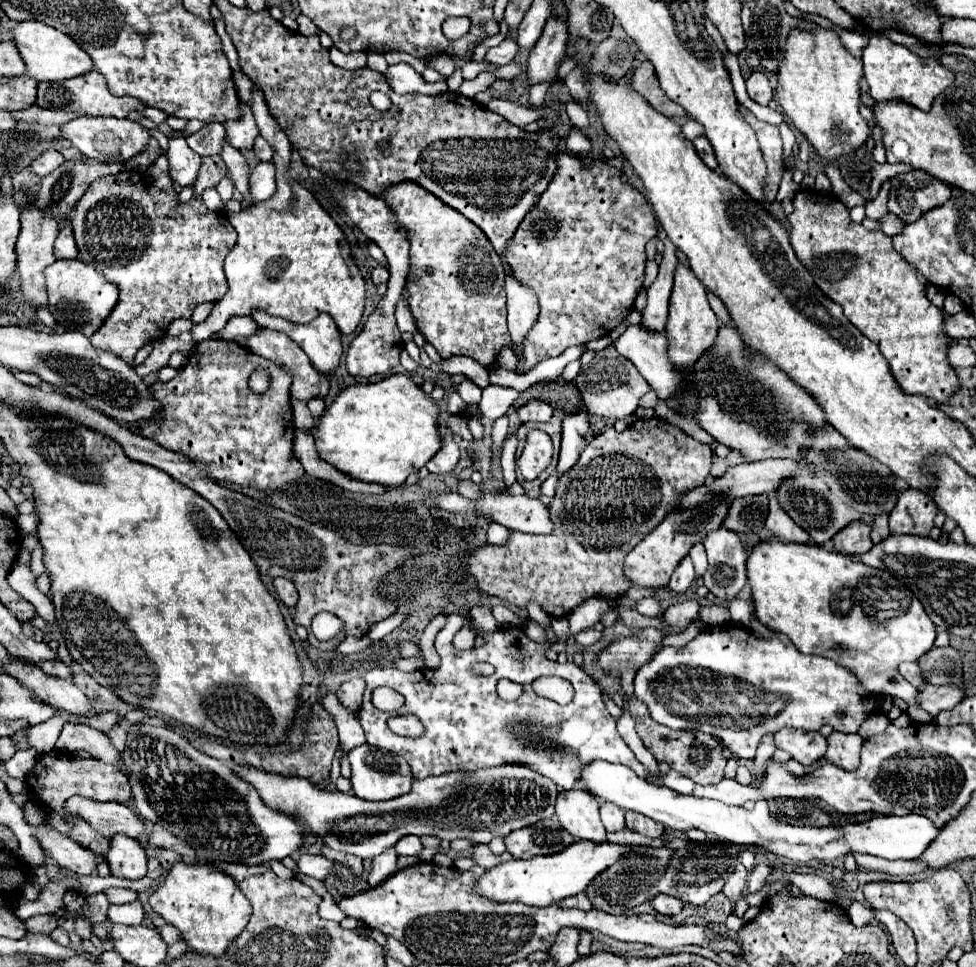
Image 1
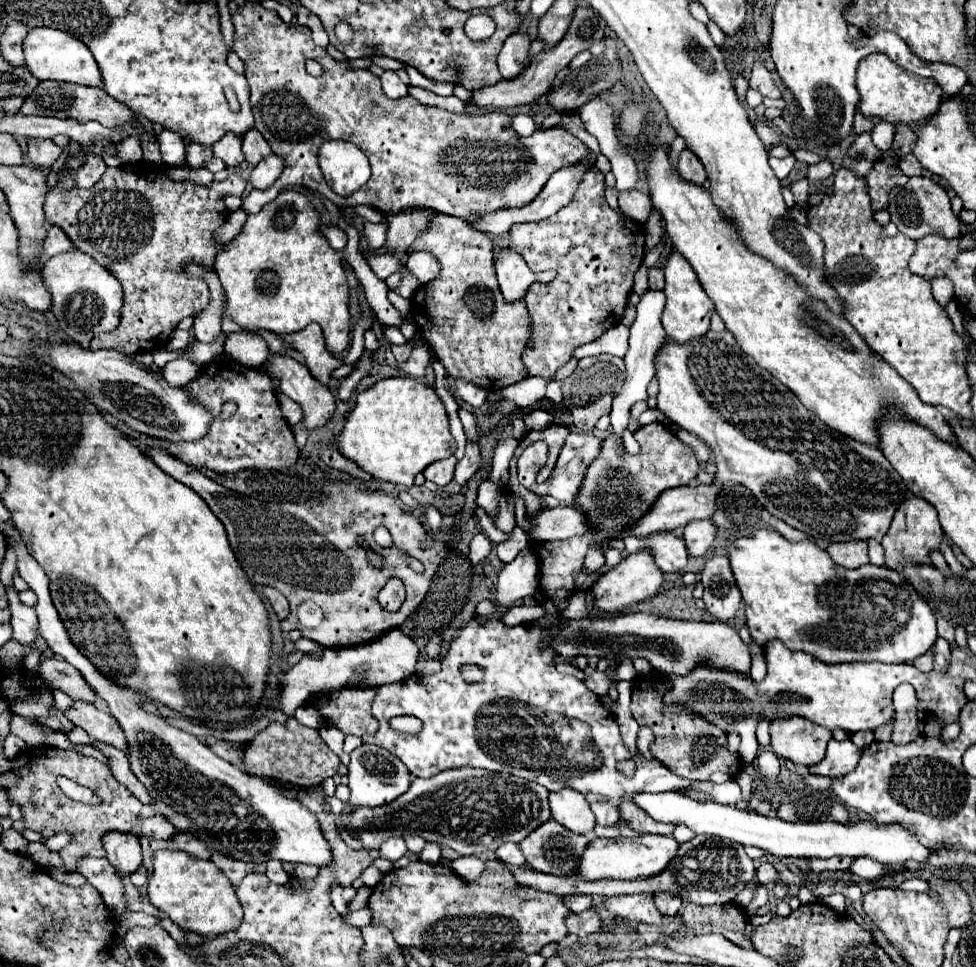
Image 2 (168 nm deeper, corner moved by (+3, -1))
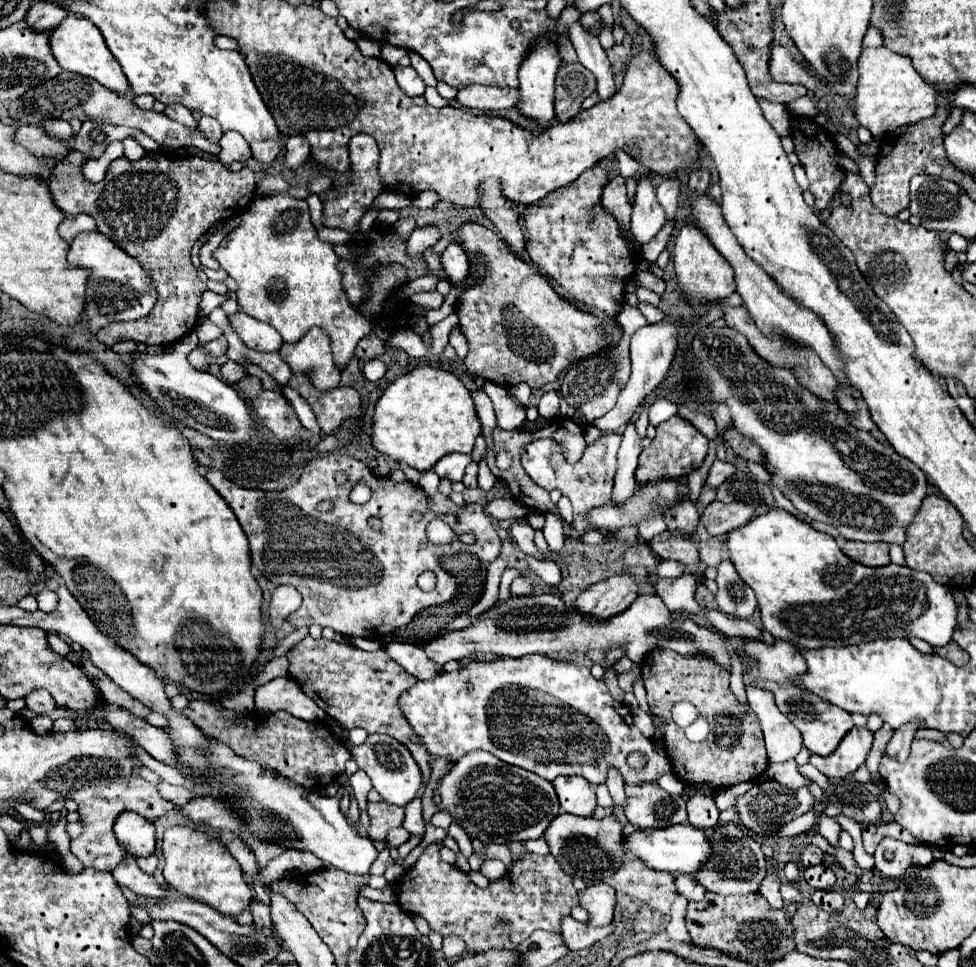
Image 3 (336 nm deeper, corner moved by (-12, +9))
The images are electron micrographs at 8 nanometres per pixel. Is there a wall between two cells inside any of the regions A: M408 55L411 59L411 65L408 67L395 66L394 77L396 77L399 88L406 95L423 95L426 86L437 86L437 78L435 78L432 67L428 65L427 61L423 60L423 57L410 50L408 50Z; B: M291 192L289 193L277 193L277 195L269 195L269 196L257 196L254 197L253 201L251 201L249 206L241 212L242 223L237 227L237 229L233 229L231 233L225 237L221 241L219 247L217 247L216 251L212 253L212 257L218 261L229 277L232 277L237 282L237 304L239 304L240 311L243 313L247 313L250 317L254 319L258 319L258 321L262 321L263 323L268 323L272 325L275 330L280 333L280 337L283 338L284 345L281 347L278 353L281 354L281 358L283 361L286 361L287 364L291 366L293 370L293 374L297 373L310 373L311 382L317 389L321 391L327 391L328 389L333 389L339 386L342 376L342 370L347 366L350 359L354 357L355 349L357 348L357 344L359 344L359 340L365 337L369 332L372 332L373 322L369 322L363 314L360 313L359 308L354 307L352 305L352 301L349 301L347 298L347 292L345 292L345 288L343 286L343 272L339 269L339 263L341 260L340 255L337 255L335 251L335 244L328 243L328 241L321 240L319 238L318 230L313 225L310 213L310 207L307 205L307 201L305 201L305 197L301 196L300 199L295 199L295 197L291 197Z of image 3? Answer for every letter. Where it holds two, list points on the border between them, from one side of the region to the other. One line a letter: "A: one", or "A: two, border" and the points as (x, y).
A: two, border (409, 66), (416, 72), (425, 86)
B: two, border (284, 343), (296, 341), (313, 326), (319, 326), (328, 335), (333, 360), (341, 370)

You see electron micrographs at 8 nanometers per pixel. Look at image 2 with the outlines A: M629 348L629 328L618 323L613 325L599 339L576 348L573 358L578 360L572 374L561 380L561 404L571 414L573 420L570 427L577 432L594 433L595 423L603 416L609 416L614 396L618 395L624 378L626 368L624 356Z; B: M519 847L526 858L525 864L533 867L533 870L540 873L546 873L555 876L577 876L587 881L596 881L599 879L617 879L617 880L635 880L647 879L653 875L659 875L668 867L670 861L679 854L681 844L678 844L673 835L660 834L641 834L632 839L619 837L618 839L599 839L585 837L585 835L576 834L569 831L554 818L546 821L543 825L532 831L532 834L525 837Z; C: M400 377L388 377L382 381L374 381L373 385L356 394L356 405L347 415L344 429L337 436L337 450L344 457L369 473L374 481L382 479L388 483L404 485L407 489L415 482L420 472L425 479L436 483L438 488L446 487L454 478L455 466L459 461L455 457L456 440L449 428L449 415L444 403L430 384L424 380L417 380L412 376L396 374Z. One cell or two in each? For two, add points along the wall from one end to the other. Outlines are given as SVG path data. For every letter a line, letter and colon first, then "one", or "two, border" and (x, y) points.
A: two, border (622, 358), (614, 354), (601, 353), (583, 356), (578, 360)
B: two, border (591, 840), (580, 856), (576, 866), (577, 875)
C: two, border (454, 455), (435, 460), (422, 471)

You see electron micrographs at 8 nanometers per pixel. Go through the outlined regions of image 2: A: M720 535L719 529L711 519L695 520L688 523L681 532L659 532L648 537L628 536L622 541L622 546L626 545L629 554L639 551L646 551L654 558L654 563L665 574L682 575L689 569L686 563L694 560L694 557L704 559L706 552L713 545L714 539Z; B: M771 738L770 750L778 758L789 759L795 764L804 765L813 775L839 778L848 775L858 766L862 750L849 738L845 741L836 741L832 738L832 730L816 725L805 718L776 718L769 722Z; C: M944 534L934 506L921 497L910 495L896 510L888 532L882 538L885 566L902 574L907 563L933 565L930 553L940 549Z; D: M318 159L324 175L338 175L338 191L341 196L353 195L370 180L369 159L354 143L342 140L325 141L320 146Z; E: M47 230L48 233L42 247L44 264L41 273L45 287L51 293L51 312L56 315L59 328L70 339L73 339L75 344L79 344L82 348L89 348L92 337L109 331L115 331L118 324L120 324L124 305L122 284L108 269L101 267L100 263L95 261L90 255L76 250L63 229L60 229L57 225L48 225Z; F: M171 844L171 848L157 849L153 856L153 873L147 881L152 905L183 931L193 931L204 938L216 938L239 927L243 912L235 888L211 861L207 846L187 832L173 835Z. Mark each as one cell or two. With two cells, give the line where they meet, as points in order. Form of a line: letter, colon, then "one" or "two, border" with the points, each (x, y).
A: two, border (681, 532), (680, 534), (690, 559)
B: two, border (832, 738), (826, 745), (824, 756), (816, 764), (812, 764), (809, 767)
C: one
D: one
E: two, border (74, 248), (59, 253), (44, 259)
F: two, border (171, 847), (188, 852), (198, 858), (209, 859)

